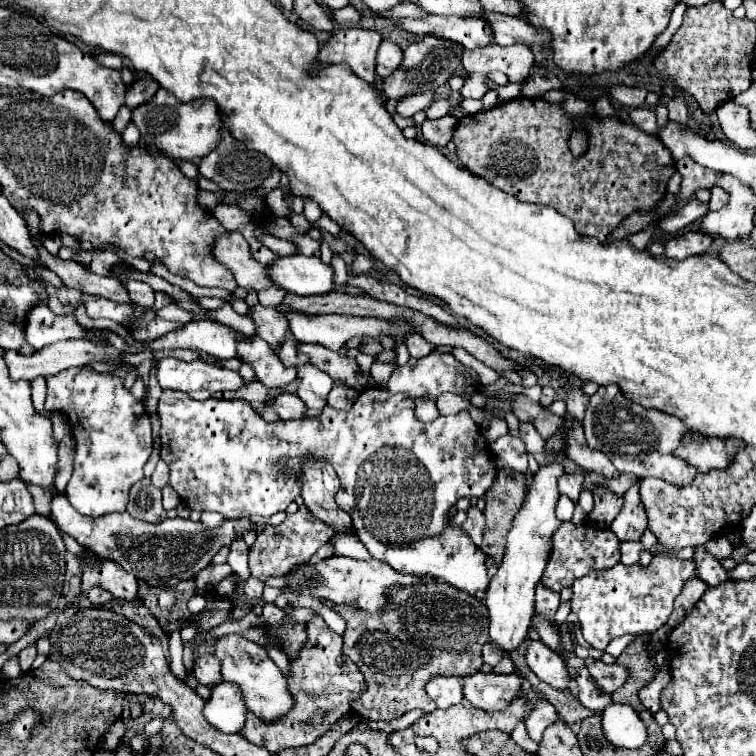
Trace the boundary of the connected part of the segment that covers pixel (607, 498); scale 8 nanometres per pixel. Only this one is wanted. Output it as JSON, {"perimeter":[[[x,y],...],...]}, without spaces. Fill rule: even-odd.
{"perimeter":[[[607,488],[595,490],[595,508],[589,514],[589,522],[595,528],[609,528],[613,518],[621,512],[623,498],[611,494]]]}

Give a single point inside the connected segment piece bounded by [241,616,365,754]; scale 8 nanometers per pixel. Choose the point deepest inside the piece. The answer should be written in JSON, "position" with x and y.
{"position":[323,692]}

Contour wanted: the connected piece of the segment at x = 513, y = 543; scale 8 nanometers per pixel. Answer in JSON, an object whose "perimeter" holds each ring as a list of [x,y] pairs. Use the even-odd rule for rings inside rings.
{"perimeter":[[[559,464],[541,466],[535,474],[533,486],[527,490],[523,506],[513,520],[513,528],[507,534],[507,550],[505,558],[493,574],[491,586],[487,590],[485,606],[489,610],[489,644],[499,648],[505,656],[519,648],[519,644],[527,638],[531,616],[535,612],[535,584],[541,580],[547,560],[553,550],[553,534],[559,528],[559,520],[555,516],[555,504],[559,500],[557,478],[563,474]]]}

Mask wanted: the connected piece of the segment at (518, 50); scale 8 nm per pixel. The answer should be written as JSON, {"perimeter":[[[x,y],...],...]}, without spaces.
{"perimeter":[[[513,44],[513,46],[485,46],[481,50],[467,50],[463,52],[463,68],[479,74],[487,74],[491,70],[503,72],[507,78],[521,78],[525,80],[529,76],[529,70],[533,66],[533,52],[525,44]]]}

